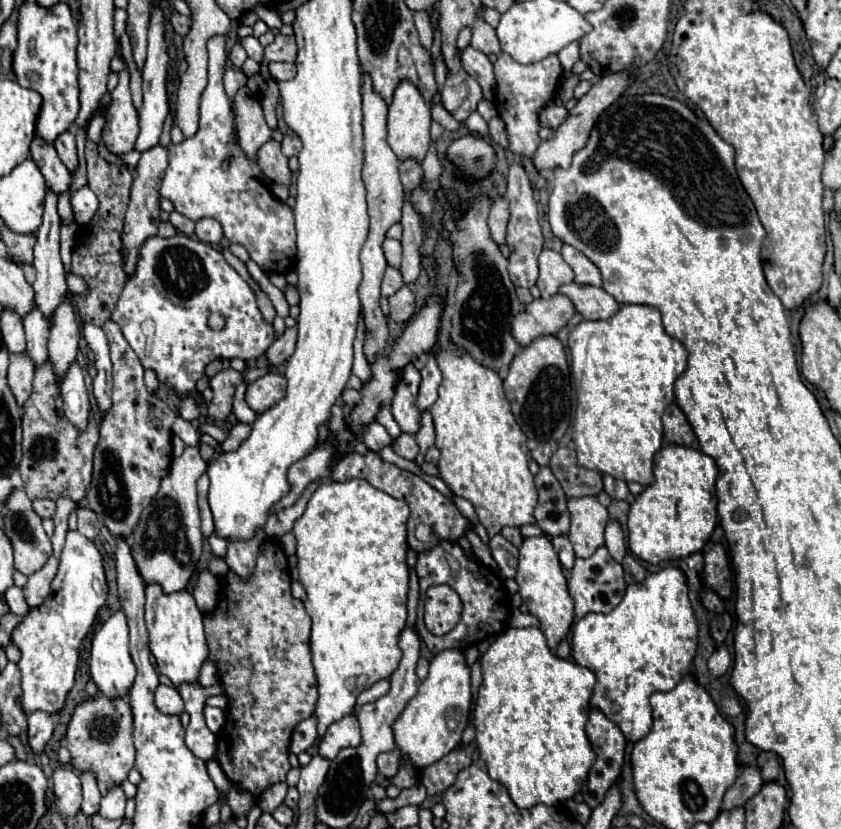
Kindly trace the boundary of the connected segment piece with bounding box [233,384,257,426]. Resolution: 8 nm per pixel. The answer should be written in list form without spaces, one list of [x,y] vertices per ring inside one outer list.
[[[239,384],[237,386],[237,392],[235,392],[235,402],[233,402],[233,414],[237,416],[237,420],[239,422],[245,422],[245,424],[253,424],[255,422],[255,418],[257,418],[257,414],[245,404],[245,384]]]

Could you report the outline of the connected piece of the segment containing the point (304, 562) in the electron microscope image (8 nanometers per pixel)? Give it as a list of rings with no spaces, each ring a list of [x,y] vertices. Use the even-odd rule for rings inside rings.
[[[353,478],[347,482],[321,484],[307,502],[303,516],[295,522],[293,534],[297,538],[299,582],[305,586],[305,608],[313,620],[311,660],[317,676],[318,701],[314,715],[318,722],[318,742],[333,722],[354,711],[359,692],[371,688],[377,680],[389,678],[399,666],[403,652],[397,642],[405,630],[409,590],[409,568],[405,562],[407,518],[409,506],[403,500],[373,488],[363,478]]]

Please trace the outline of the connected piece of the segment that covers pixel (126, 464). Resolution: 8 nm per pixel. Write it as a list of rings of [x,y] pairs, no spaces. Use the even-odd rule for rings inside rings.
[[[107,320],[103,324],[103,330],[109,338],[111,346],[111,360],[113,360],[113,404],[105,412],[99,424],[101,438],[95,448],[95,460],[93,460],[93,478],[91,486],[87,490],[87,506],[103,520],[103,524],[109,528],[109,532],[117,538],[129,538],[133,534],[133,528],[139,522],[139,516],[143,512],[143,504],[149,504],[153,496],[159,492],[159,482],[169,474],[171,458],[173,458],[173,446],[171,446],[171,426],[177,418],[177,414],[157,396],[149,394],[143,384],[143,368],[137,360],[137,354],[133,348],[129,348],[127,340],[123,338],[121,328]]]

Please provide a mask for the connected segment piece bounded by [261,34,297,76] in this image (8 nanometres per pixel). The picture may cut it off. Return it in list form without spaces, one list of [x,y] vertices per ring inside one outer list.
[[[277,34],[275,42],[265,48],[265,58],[261,64],[261,74],[267,76],[267,64],[269,62],[295,62],[297,56],[297,44],[294,36]]]

